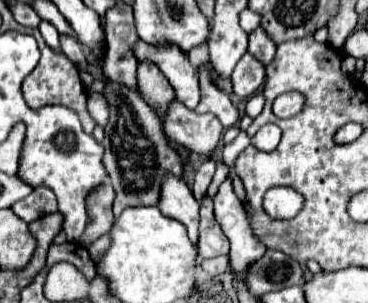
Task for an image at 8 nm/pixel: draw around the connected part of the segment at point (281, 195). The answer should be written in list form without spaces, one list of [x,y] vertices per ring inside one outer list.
[[[279,186],[279,188],[271,188],[265,194],[263,200],[263,208],[269,216],[275,218],[293,218],[301,208],[303,208],[303,196],[289,188],[289,186]]]

